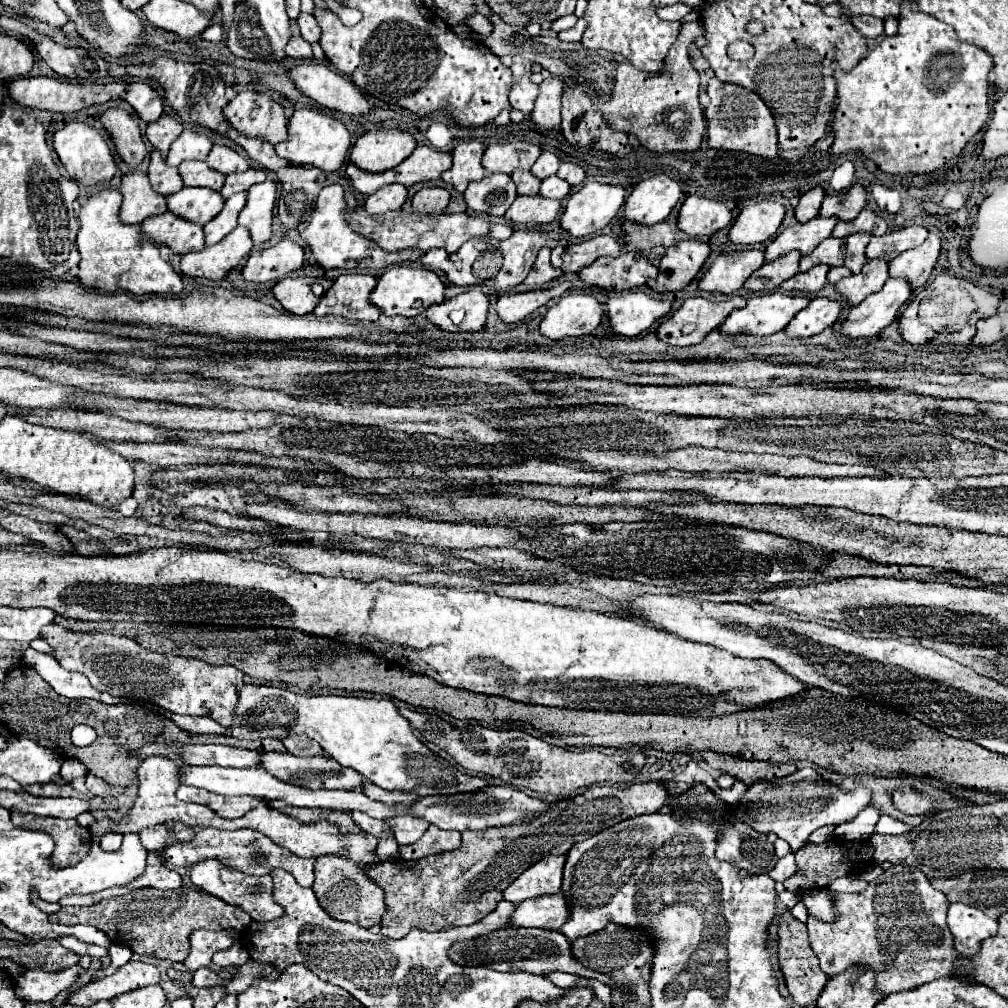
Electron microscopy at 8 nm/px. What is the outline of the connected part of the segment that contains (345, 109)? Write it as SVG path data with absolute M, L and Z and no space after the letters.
M298 62L290 68L296 88L316 100L328 110L338 110L350 116L366 116L374 106L366 100L364 92L356 88L348 78L336 74L326 64Z

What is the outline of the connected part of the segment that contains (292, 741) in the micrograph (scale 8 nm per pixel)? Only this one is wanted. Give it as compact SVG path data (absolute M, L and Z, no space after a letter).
M288 736L282 740L286 750L294 756L324 756L324 750L320 748L320 744L316 744L312 738L308 736Z

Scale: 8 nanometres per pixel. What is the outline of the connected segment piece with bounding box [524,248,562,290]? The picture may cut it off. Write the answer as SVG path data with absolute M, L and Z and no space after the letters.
M542 248L542 250L538 252L538 258L536 258L536 262L534 262L534 268L530 270L530 274L528 274L528 278L524 280L524 284L526 284L530 290L534 290L534 288L538 288L538 286L542 286L542 284L546 284L546 282L552 282L552 280L560 278L560 276L562 276L562 270L556 270L556 268L552 268L552 264L550 264L550 250L548 250L548 248Z

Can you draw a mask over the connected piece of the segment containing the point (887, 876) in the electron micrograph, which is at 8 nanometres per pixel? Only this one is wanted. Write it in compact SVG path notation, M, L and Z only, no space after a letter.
M892 866L872 880L864 892L832 892L832 896L840 912L836 922L826 924L808 918L812 950L828 976L836 976L854 964L868 966L876 972L876 988L884 996L952 976L956 952L946 926L950 902L944 892L932 888L918 868Z

